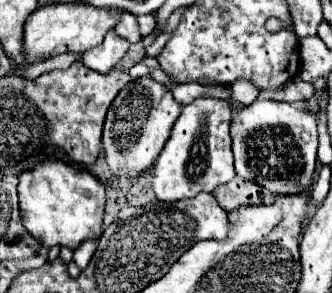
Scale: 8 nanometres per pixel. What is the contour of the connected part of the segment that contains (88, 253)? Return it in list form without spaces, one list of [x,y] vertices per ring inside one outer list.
[[[85,242],[85,246],[79,246],[79,250],[75,250],[73,262],[79,266],[79,270],[85,270],[87,268],[87,264],[89,264],[95,248],[97,248],[95,242]]]

